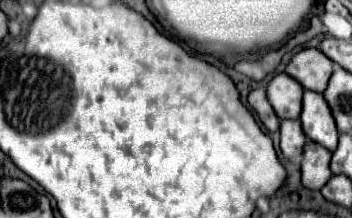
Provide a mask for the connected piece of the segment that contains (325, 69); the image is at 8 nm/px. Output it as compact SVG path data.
M303 49L289 61L285 73L297 79L305 89L323 93L333 73L333 65L335 63L319 49Z

